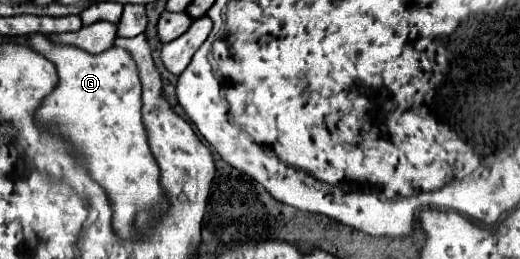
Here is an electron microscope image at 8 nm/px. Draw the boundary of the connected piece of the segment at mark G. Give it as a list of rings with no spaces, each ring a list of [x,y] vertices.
[[[40,33],[32,35],[30,41],[36,51],[46,53],[46,57],[54,61],[60,75],[58,87],[42,101],[36,117],[52,131],[64,135],[78,155],[84,155],[92,179],[104,187],[112,201],[114,231],[122,239],[132,237],[132,221],[140,209],[160,213],[168,207],[160,189],[160,169],[148,147],[146,127],[142,123],[142,87],[134,59],[118,47],[110,47],[98,55],[68,45],[50,47],[50,41]]]

